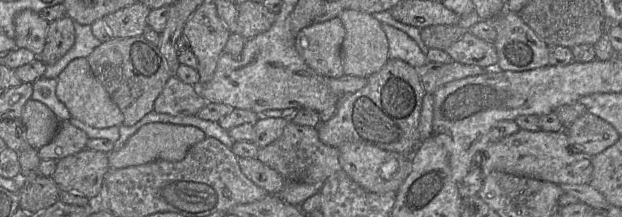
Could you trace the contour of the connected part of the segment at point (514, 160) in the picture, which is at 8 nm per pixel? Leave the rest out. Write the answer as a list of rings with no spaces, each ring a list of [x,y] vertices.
[[[519,129],[498,142],[490,143],[481,154],[474,158],[467,180],[458,184],[458,193],[461,198],[476,196],[482,188],[485,177],[494,170],[558,185],[579,185],[589,184],[593,166],[592,156],[572,151],[565,130],[547,132]]]

